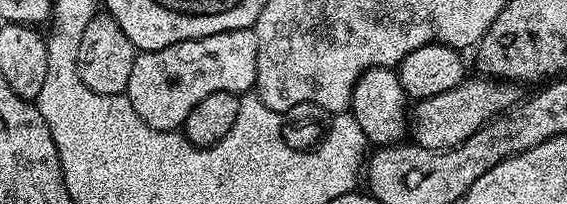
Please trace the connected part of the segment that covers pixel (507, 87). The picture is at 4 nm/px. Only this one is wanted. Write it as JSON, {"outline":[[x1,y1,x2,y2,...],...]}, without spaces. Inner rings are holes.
{"outline":[[481,75,467,76,459,85,452,87,452,91,444,91,444,95,432,95,413,106,408,117,409,136,413,144,425,149,455,149,477,129,484,127,487,121,517,105,520,100,518,89,517,84,509,81]]}

